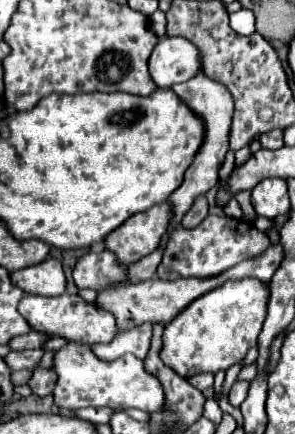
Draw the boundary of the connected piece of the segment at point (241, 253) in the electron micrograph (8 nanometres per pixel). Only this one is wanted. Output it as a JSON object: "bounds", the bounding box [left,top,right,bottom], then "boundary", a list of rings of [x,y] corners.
{"bounds":[158,215,270,279],"boundary":[[[208,215],[198,227],[184,229],[178,225],[170,237],[164,251],[164,259],[158,265],[160,279],[182,279],[182,277],[212,277],[218,275],[244,259],[258,257],[270,247],[268,235],[258,231],[252,223],[234,217]]]}

